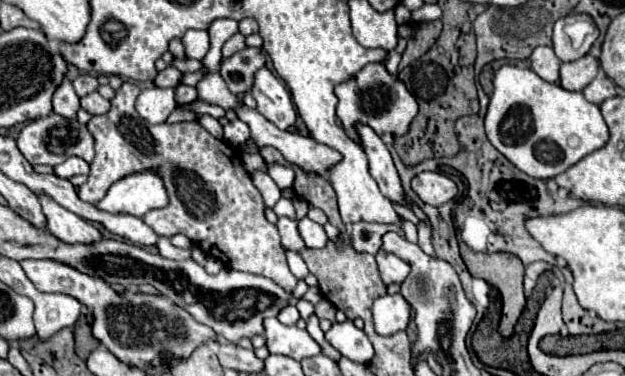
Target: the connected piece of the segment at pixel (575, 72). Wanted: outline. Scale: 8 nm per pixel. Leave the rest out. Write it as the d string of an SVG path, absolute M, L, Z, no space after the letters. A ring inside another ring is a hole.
M591 54L573 60L573 62L565 62L561 66L561 78L559 84L565 90L583 90L599 72L599 60L593 58Z

